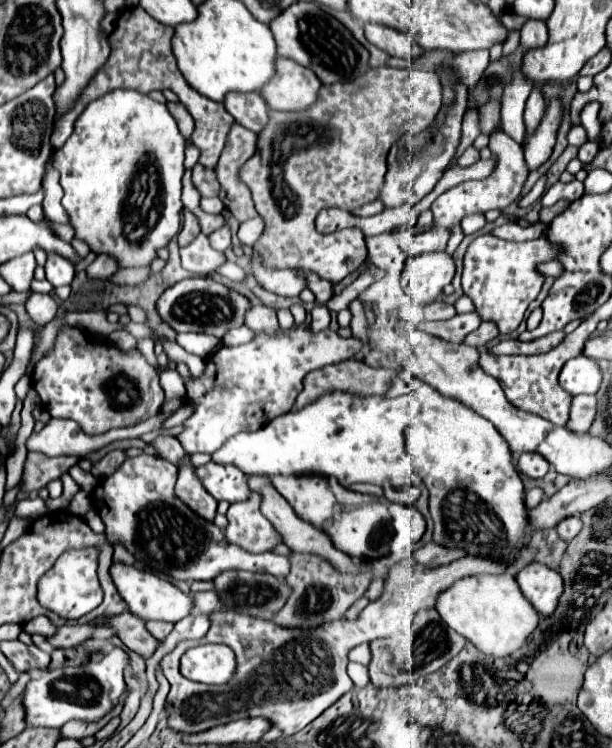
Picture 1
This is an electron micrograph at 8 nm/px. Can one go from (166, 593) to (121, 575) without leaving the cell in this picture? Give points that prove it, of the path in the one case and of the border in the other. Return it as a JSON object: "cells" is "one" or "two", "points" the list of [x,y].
{"cells":"one","points":[[152,586]]}

